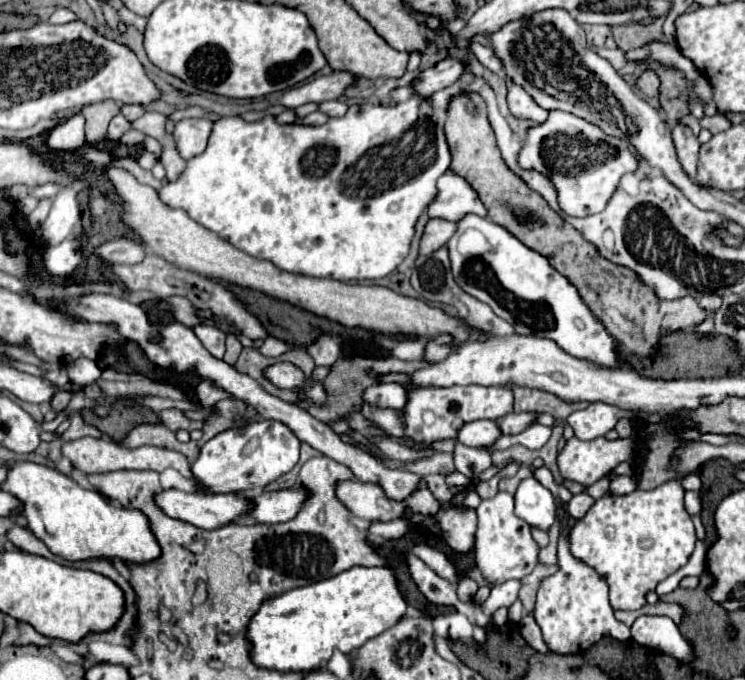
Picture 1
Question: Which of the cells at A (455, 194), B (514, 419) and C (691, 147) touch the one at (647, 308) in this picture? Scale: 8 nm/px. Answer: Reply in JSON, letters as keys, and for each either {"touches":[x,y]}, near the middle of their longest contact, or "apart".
{"A":{"touches":[473,188]},"B":"apart","C":"apart"}

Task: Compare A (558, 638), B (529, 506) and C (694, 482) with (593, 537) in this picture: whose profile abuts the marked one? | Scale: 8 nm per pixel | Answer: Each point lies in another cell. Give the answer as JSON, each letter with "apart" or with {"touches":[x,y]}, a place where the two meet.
{"A":{"touches":[593,568]},"B":"apart","C":{"touches":[681,485]}}

